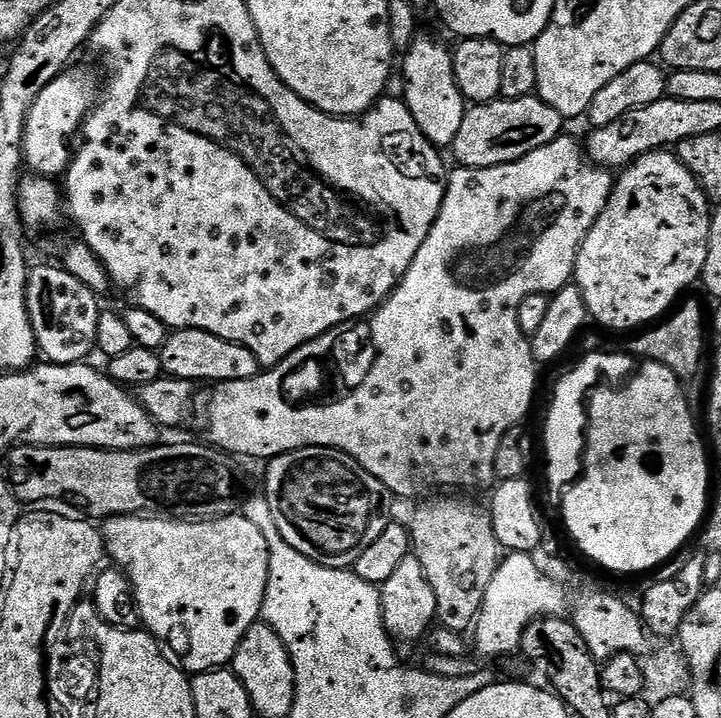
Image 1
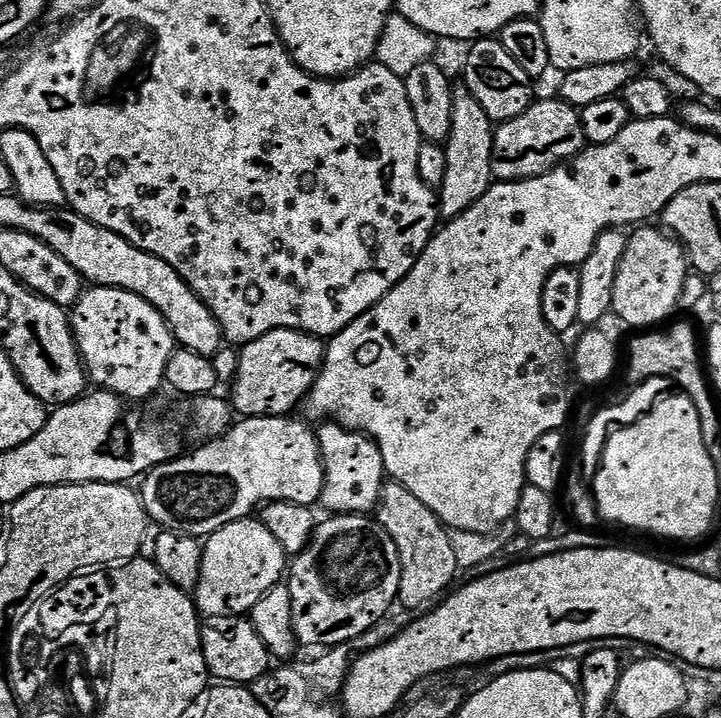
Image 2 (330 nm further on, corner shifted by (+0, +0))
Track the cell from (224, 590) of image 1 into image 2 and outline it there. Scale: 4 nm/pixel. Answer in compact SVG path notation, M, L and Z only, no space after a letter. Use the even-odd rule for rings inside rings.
M259 518L230 522L207 537L203 546L200 580L194 589L196 610L201 617L244 616L251 613L254 605L281 583L285 575L284 547L278 538L274 538L274 534L270 534L270 530L266 530L264 521Z

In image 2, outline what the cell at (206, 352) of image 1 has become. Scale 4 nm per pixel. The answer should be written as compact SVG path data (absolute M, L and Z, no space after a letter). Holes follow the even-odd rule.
M279 328L239 349L237 374L230 384L230 403L235 415L287 416L301 407L324 365L325 341L308 332Z

